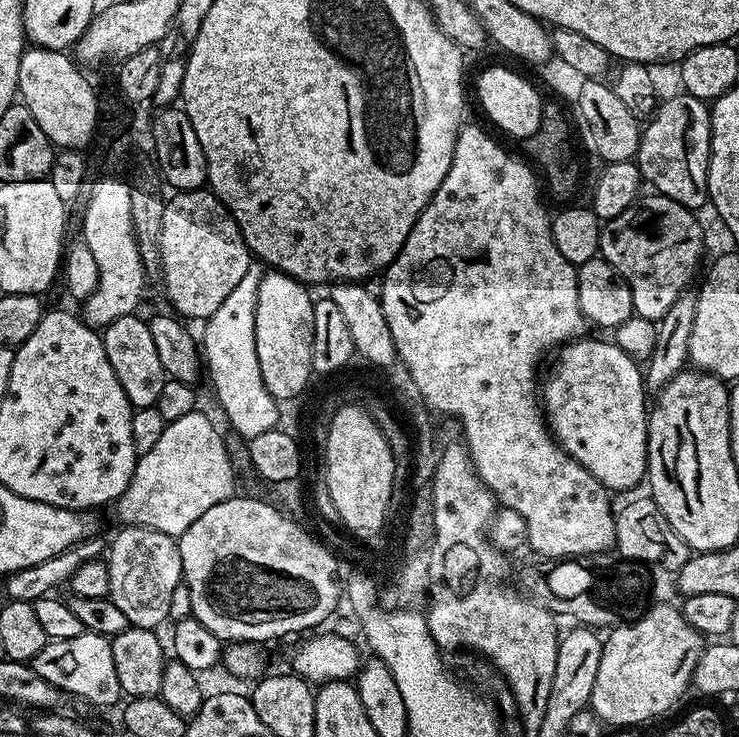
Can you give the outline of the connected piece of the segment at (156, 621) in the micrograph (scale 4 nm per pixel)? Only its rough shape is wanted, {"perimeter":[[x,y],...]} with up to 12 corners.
{"perimeter":[[125,525],[110,542],[108,597],[157,629],[183,579],[179,541]]}

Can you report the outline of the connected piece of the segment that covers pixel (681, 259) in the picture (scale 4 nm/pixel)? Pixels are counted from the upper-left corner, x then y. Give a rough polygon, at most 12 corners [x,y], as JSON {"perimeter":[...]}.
{"perimeter":[[645,195],[601,227],[633,313],[659,322],[701,271],[704,228]]}

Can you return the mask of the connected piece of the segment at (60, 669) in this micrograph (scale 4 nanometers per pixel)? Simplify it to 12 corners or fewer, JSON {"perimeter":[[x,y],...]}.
{"perimeter":[[49,640],[38,678],[92,704],[121,699],[112,641]]}

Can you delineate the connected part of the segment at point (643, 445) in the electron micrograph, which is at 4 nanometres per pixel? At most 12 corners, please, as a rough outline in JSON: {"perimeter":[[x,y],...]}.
{"perimeter":[[575,341],[546,423],[609,490],[648,470],[641,365]]}

